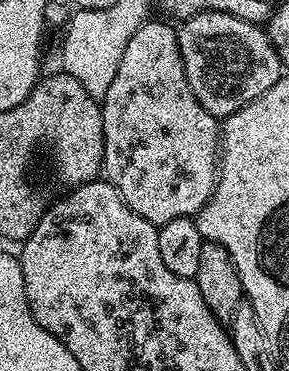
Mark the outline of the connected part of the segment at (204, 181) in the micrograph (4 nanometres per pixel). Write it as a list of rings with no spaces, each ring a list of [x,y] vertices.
[[[146,20],[127,43],[123,59],[119,59],[119,71],[105,96],[100,98],[103,115],[103,170],[104,180],[119,191],[119,195],[143,219],[152,225],[163,226],[171,219],[196,218],[209,196],[217,188],[219,180],[219,121],[201,106],[187,83],[183,71],[183,59],[179,55],[177,29],[168,20]]]

